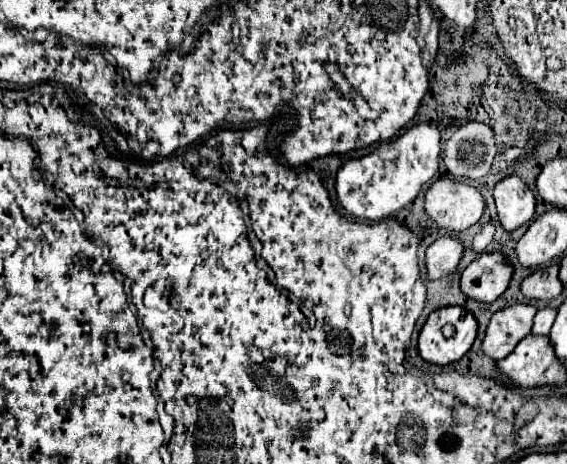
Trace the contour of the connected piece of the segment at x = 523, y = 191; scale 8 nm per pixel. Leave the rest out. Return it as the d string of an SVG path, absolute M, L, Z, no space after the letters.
M518 177L502 179L494 187L494 199L498 221L506 233L516 231L520 225L528 223L534 215L536 199L532 191Z

